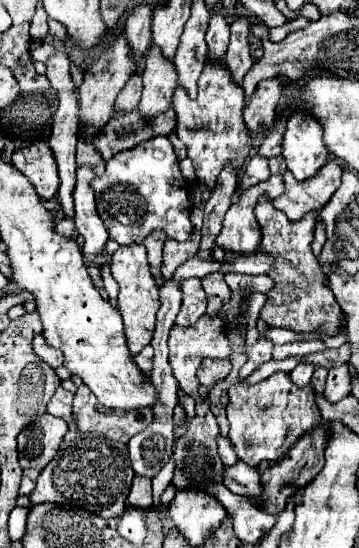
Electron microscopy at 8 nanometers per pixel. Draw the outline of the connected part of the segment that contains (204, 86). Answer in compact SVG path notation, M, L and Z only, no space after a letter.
M206 63L198 79L198 97L190 99L182 89L174 91L174 113L176 113L176 135L188 147L188 157L194 163L196 177L210 191L216 185L220 171L226 165L232 165L236 171L242 171L244 161L250 155L252 139L242 119L244 93L236 85L224 65Z

